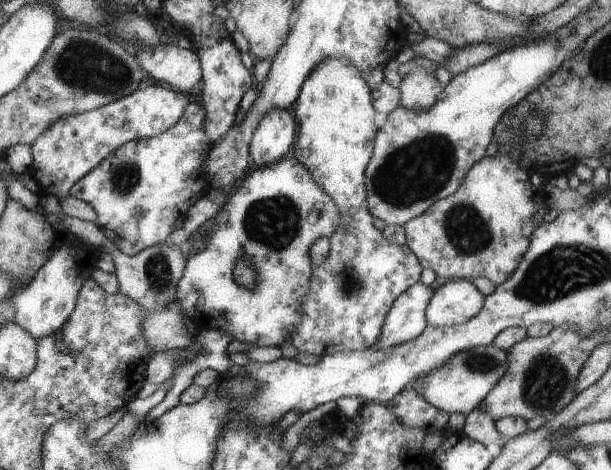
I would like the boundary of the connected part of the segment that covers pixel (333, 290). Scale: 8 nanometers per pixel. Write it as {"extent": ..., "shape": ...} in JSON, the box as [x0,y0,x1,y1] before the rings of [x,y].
{"extent":[291,58,423,356],"shape":[[[328,58],[324,60],[316,70],[314,74],[308,78],[308,81],[302,86],[300,97],[294,105],[296,110],[296,121],[299,124],[299,138],[297,139],[296,145],[294,146],[294,157],[298,158],[304,166],[310,168],[310,172],[314,174],[314,180],[332,196],[332,200],[336,202],[338,210],[340,210],[340,224],[336,228],[336,232],[332,234],[330,238],[330,250],[328,256],[320,263],[317,267],[312,270],[312,278],[310,278],[310,294],[304,298],[304,304],[302,304],[302,324],[296,328],[296,334],[293,335],[291,341],[293,346],[305,353],[314,354],[314,356],[334,355],[338,352],[348,351],[364,351],[368,348],[373,348],[380,342],[380,338],[384,334],[384,324],[386,324],[387,315],[391,313],[392,306],[395,305],[398,298],[414,284],[420,282],[420,274],[422,274],[423,264],[416,257],[416,254],[412,250],[405,247],[398,247],[394,244],[390,244],[386,240],[383,232],[380,232],[374,224],[374,215],[370,211],[368,206],[368,192],[366,183],[366,172],[368,170],[368,164],[372,160],[372,156],[375,150],[375,139],[379,129],[376,128],[376,108],[373,100],[371,86],[367,82],[367,78],[364,78],[365,74],[360,72],[358,66],[350,64],[346,58]]]}

